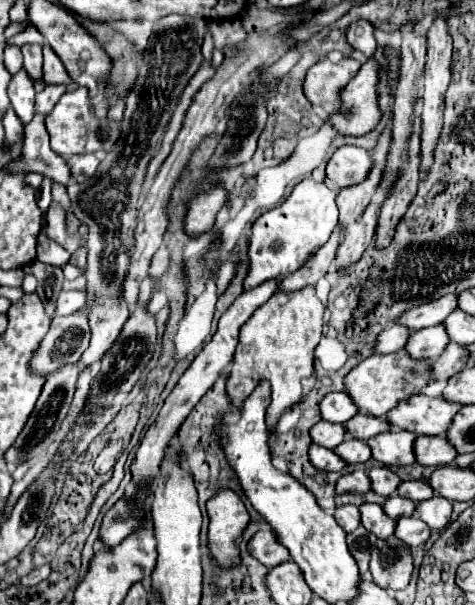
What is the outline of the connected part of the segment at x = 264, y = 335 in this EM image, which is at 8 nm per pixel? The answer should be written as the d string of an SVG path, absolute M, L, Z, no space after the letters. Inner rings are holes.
M302 288L302 292L276 292L248 318L240 328L240 342L226 384L234 408L238 408L258 382L266 378L272 386L272 404L266 422L274 432L280 414L302 400L302 378L314 372L314 348L322 338L322 316L324 304L318 300L314 288Z

